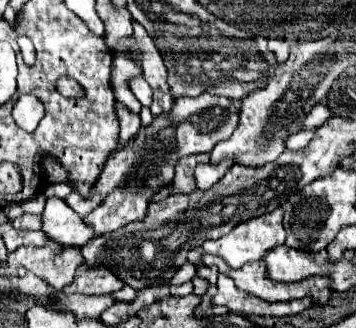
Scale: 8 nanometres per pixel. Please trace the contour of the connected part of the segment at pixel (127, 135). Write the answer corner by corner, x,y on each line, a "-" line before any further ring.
118,102
115,104
115,113
120,125
118,148
122,148
122,146
126,146
126,142
132,140
132,138
136,136
136,132
140,130
140,116
126,112
126,108
124,108
122,104
118,104

